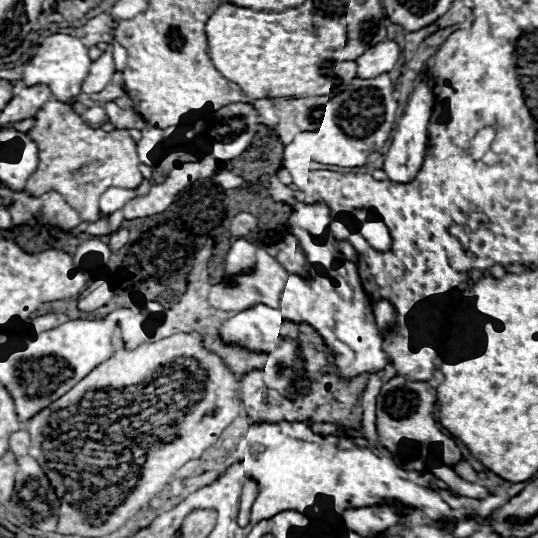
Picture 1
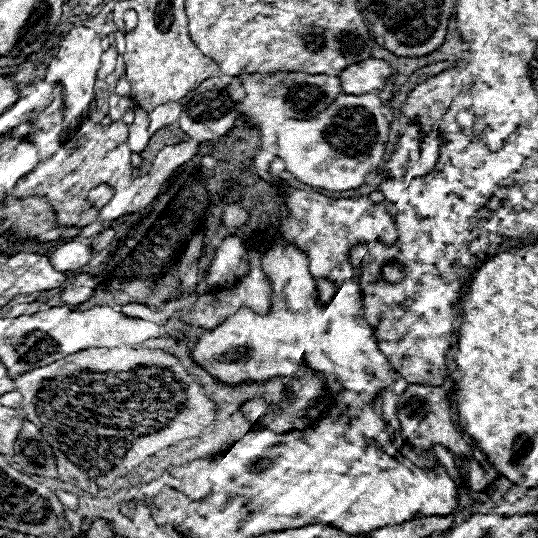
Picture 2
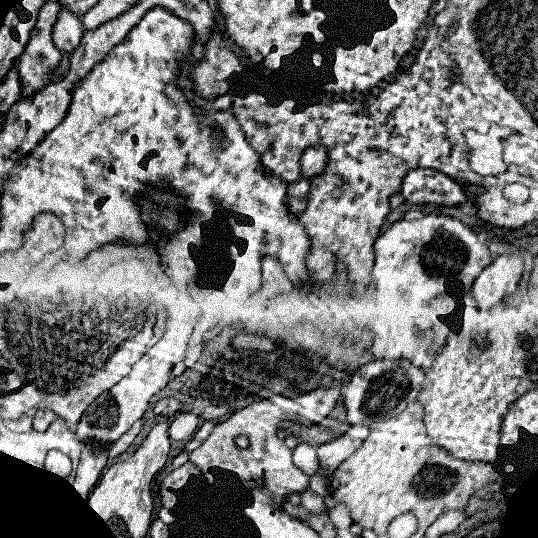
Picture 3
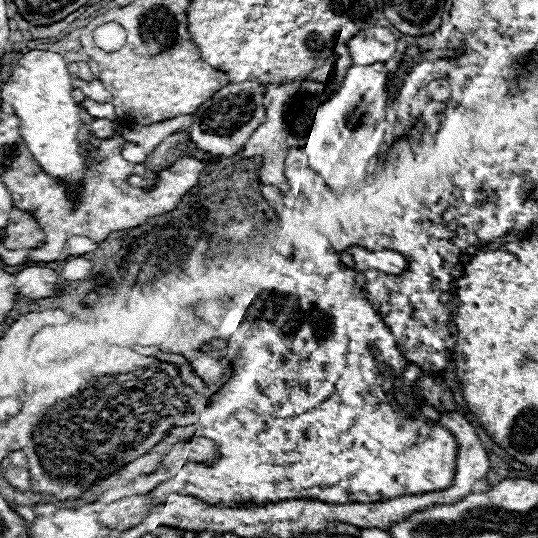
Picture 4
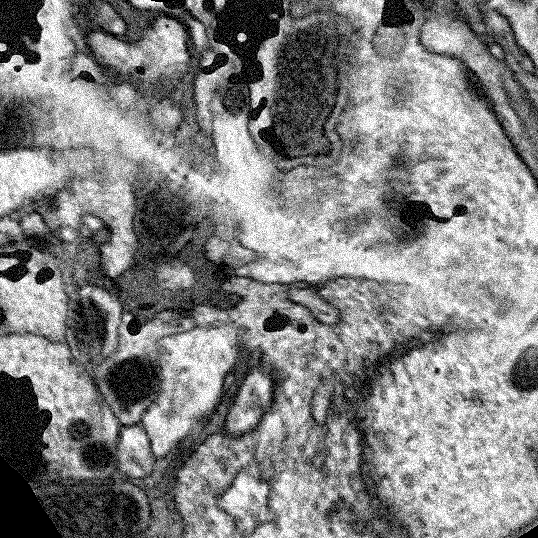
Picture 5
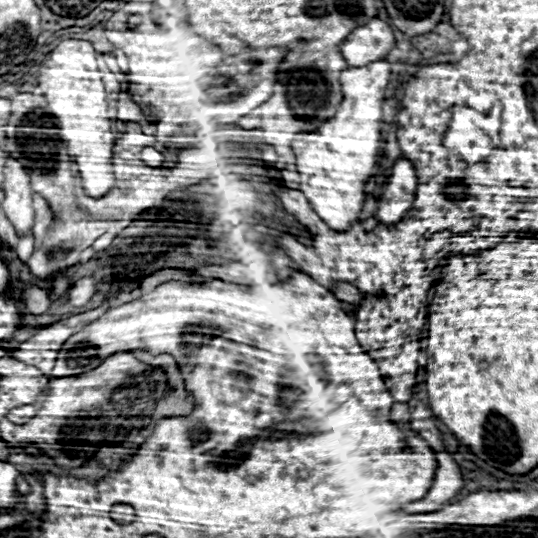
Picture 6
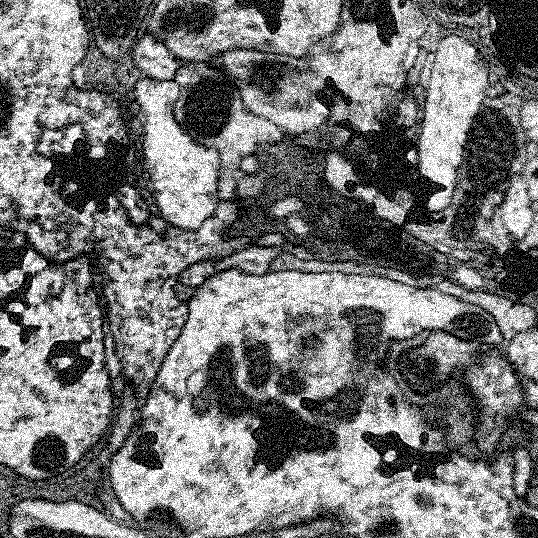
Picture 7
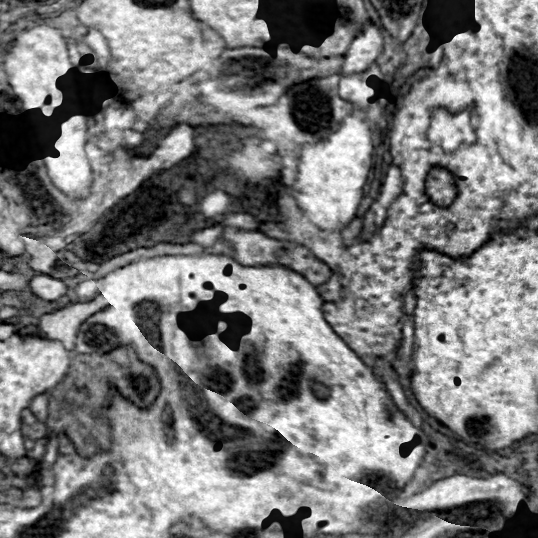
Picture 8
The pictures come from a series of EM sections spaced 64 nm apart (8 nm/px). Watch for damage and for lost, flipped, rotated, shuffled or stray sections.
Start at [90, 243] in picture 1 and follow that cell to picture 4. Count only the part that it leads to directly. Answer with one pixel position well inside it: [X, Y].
[78, 269]

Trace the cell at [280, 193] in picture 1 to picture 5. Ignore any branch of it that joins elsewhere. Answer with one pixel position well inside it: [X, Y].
[129, 380]

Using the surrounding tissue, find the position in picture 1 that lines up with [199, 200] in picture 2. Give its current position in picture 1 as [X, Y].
[215, 212]

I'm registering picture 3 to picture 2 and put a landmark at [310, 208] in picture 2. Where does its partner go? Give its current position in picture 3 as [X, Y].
[356, 256]

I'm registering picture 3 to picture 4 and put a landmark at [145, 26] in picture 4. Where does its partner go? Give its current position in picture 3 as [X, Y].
[430, 495]

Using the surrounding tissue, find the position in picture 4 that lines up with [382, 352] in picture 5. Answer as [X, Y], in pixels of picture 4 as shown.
[446, 288]

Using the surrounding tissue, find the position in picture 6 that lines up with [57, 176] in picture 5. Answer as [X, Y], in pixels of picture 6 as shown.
[99, 150]

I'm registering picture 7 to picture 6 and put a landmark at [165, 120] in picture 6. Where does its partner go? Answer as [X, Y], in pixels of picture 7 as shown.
[371, 122]

